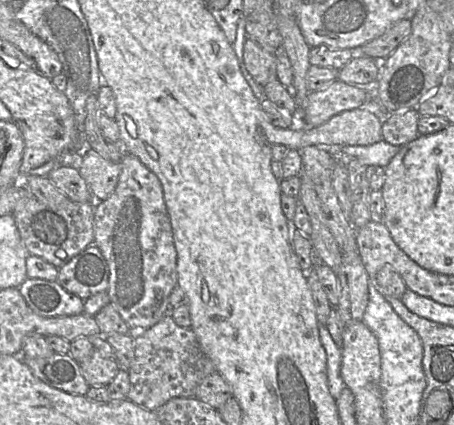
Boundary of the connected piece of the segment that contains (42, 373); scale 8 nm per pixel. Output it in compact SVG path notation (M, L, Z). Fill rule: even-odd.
M54 353L47 358L21 358L38 379L53 388L79 396L85 396L90 388L82 375L80 363L70 354Z

